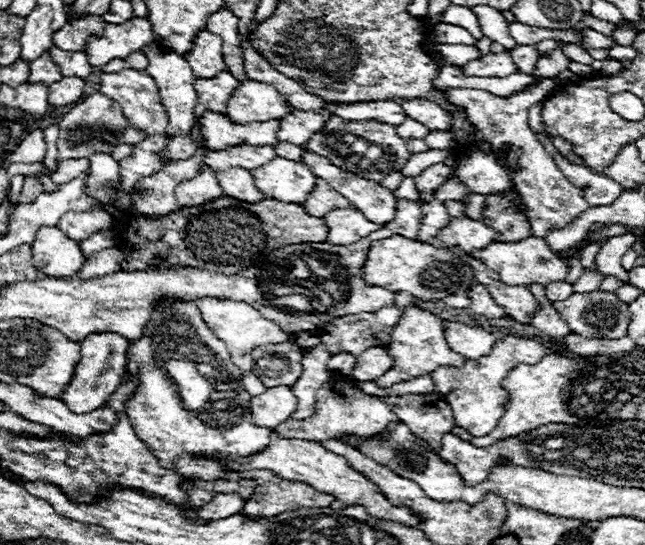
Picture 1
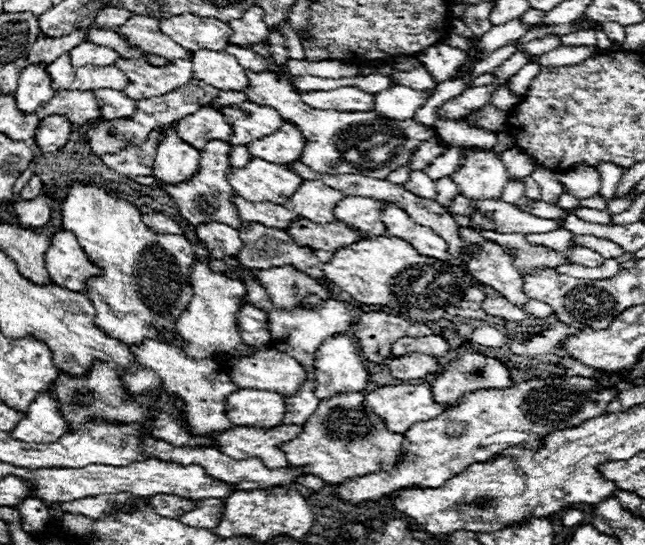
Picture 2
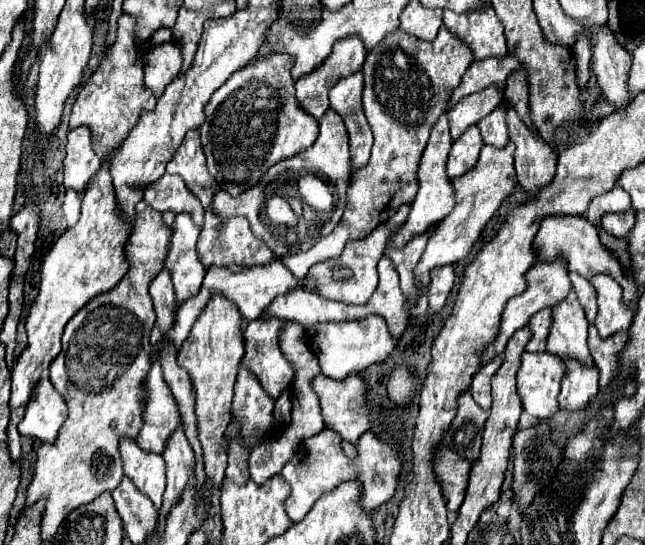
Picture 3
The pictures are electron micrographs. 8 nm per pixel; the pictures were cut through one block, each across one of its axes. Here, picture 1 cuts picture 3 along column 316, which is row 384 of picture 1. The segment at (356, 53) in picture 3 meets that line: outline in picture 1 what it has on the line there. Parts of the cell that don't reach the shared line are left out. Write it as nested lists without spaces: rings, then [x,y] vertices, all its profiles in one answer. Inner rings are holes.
[[[112,332],[90,334],[84,342],[80,342],[80,360],[74,378],[62,392],[60,400],[76,414],[86,414],[104,406],[122,380],[124,364],[126,364],[126,348],[128,348],[128,340],[118,334]]]

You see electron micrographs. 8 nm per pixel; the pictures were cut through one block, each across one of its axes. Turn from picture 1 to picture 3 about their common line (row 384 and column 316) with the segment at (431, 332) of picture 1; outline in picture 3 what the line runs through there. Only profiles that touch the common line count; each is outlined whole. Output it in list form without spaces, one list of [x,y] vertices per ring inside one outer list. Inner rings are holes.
[[[358,374],[348,376],[346,380],[330,380],[326,376],[316,376],[312,382],[316,394],[320,396],[320,404],[322,404],[322,416],[324,416],[324,424],[328,428],[332,428],[334,432],[338,432],[344,440],[348,442],[358,442],[358,438],[370,430],[370,400],[366,396],[368,386],[364,382],[364,378],[360,378]]]

